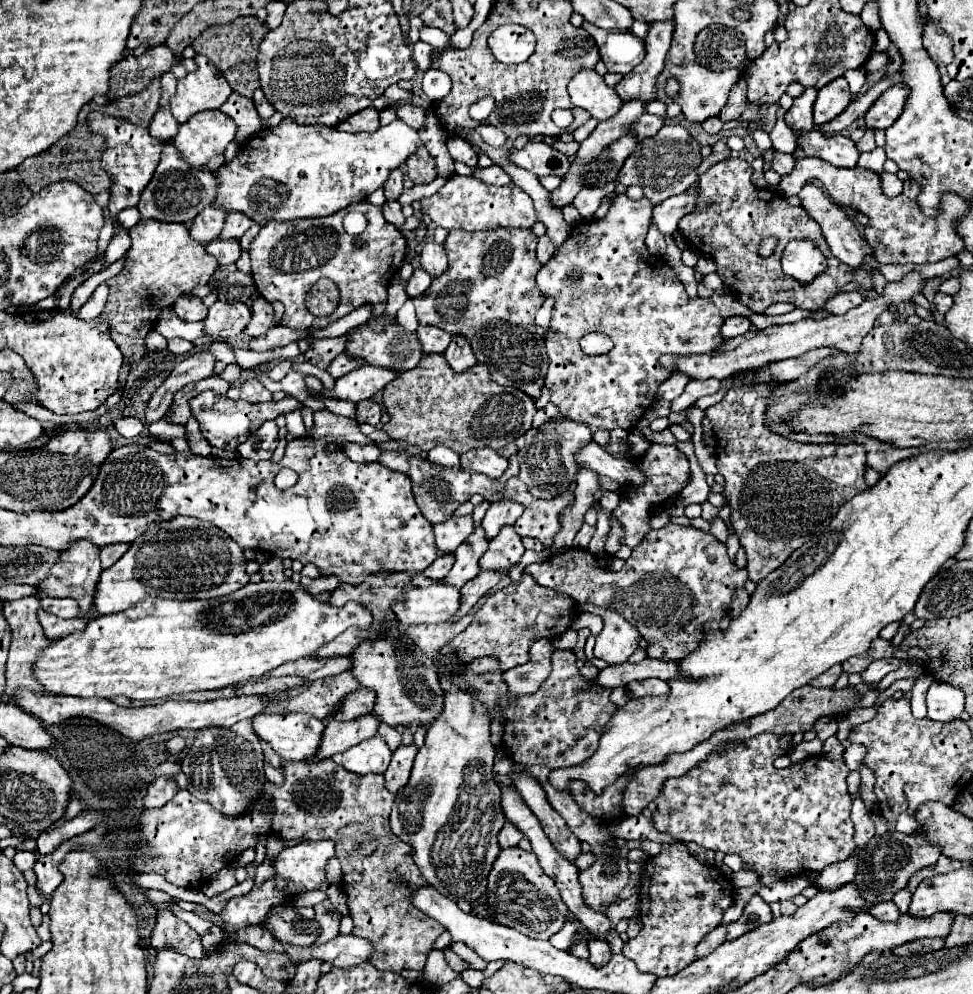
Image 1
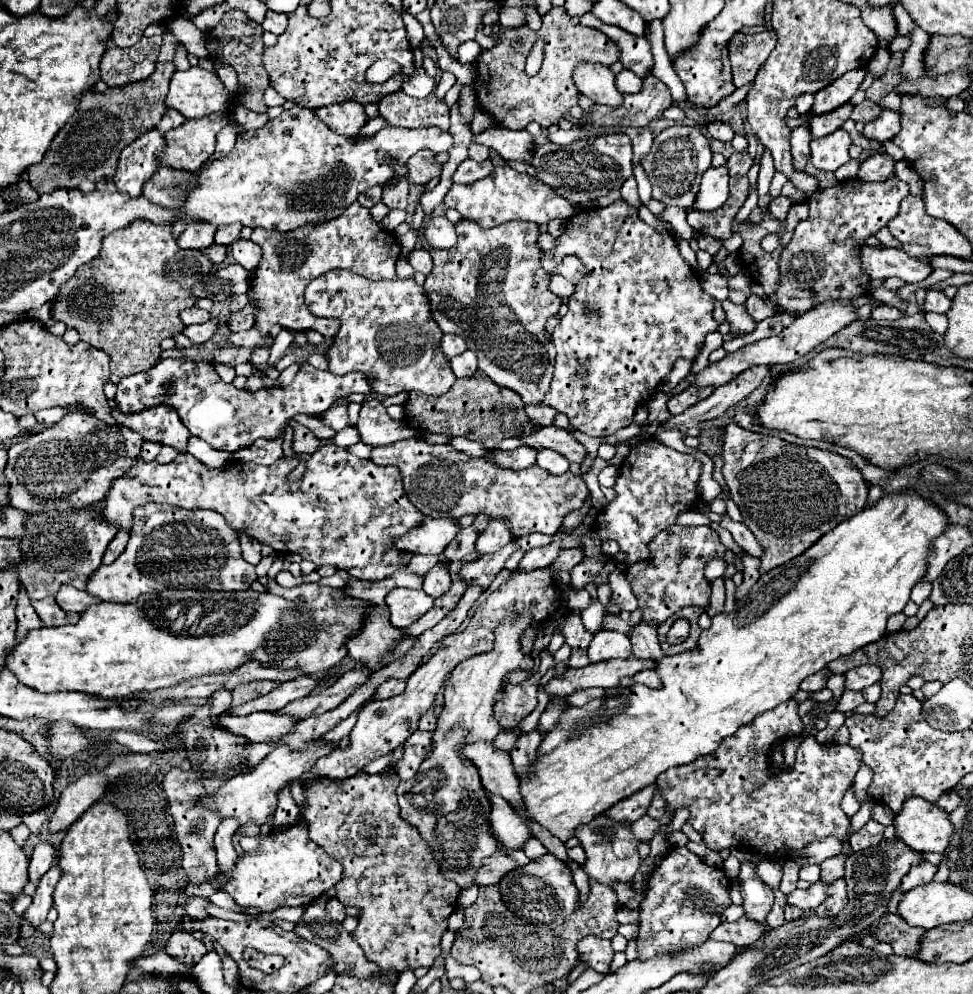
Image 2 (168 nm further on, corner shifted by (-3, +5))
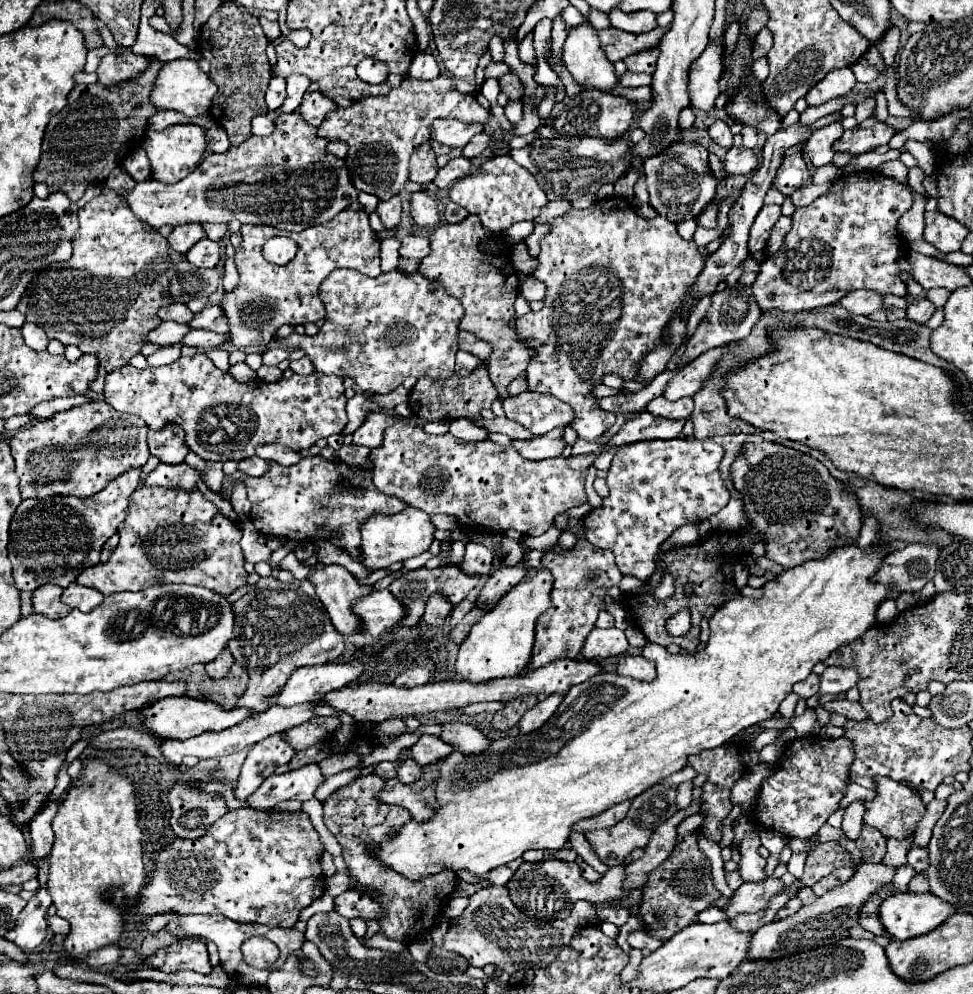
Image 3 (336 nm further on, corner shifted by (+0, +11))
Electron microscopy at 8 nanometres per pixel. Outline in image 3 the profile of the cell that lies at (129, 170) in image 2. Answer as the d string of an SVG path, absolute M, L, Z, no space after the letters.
M119 168L111 178L105 180L105 184L111 188L111 190L131 190L135 186L135 180L123 170Z

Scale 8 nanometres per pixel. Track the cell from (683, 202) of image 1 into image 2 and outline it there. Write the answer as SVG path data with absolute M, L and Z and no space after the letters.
M710 168L702 176L698 200L694 202L696 210L716 210L728 200L728 168Z

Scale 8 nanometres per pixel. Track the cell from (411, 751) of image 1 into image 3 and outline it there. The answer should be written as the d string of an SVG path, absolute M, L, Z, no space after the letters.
M423 734L419 738L419 742L415 746L411 746L411 756L415 758L415 762L423 764L431 764L443 756L449 756L453 752L453 748L449 744L445 744L441 738L437 736L429 736Z

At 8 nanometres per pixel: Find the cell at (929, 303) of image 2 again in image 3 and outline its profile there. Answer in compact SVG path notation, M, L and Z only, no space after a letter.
M923 296L923 298L915 298L915 300L909 304L909 308L907 308L907 318L915 320L915 322L919 322L919 324L925 324L925 322L933 316L935 310L937 310L935 304L933 304L931 300L927 300L925 296Z

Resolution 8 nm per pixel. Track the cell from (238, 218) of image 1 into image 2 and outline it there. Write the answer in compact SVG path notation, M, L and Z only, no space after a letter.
M228 224L228 226L216 228L216 234L214 234L214 244L230 246L234 240L238 240L238 238L240 238L240 230L242 230L242 224Z

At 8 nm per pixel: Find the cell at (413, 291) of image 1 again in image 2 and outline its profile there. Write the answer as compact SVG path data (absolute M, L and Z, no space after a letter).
M424 248L412 250L412 252L408 254L408 262L412 264L412 268L414 268L416 272L422 272L424 276L428 276L430 270L432 270L432 256L430 256L430 252L424 250Z

